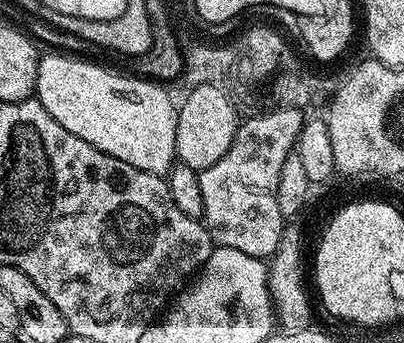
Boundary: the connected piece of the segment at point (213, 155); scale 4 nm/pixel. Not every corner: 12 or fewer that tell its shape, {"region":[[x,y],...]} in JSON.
{"region":[[203,83],[176,112],[176,158],[202,172],[230,149],[238,107]]}

